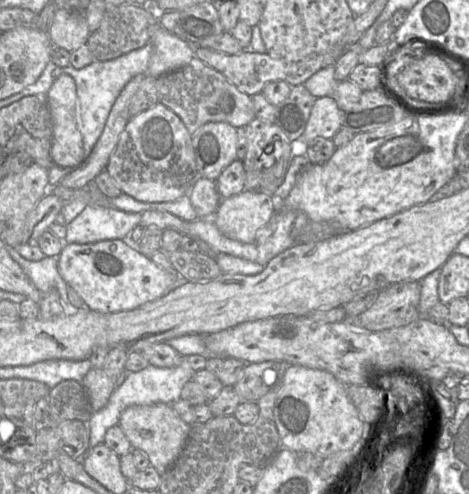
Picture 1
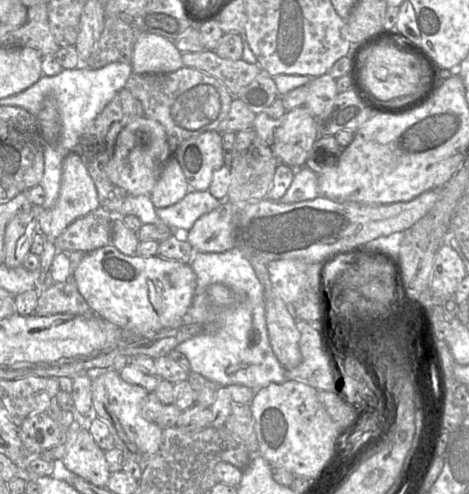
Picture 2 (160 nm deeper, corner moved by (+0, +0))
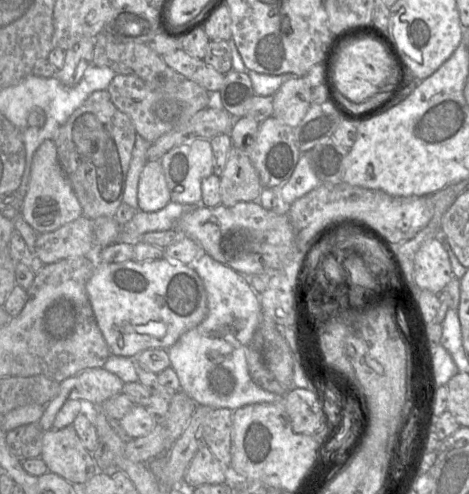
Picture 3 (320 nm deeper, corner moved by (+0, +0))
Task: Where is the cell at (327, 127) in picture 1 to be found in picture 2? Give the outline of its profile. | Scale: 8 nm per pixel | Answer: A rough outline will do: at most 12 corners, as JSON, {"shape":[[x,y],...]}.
{"shape":[[308,108],[286,113],[270,147],[280,164],[305,165],[318,138]]}

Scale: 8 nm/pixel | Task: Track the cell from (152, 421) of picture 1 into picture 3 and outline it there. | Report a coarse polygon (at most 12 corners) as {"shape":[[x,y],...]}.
{"shape":[[104,367],[60,382],[38,421],[44,430],[68,399],[101,405],[124,382]]}

